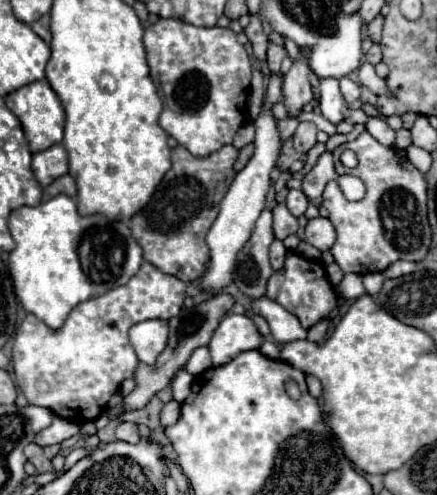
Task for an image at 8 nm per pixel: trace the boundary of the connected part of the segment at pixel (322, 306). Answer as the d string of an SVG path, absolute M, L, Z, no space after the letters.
M293 251L287 253L285 259L285 267L275 271L267 282L266 296L277 301L279 305L283 305L289 313L293 313L303 329L311 329L315 323L323 321L329 317L329 313L337 307L337 293L331 287L325 267L321 261L313 261L313 259L305 259Z

